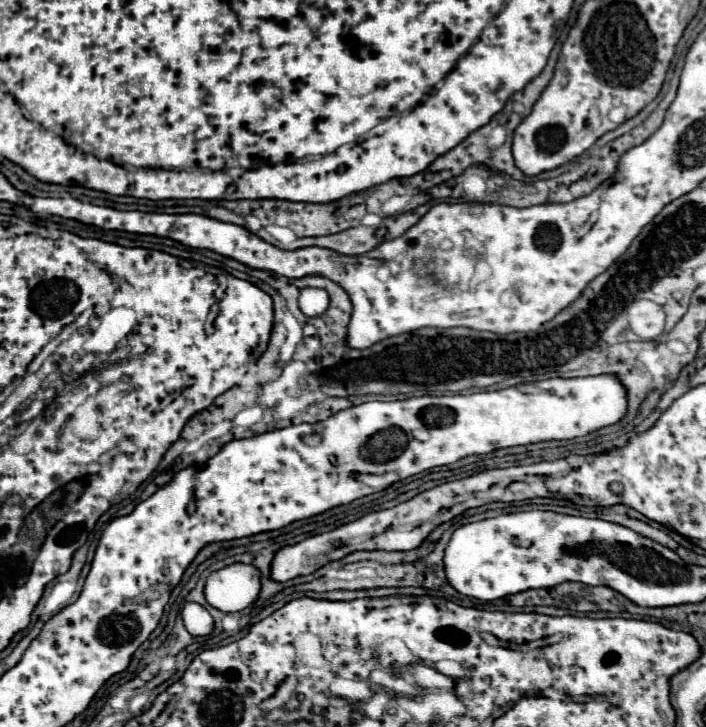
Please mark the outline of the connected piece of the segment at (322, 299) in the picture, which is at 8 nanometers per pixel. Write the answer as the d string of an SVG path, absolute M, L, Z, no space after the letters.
M306 288L306 298L310 298L310 316L312 318L324 314L330 306L330 296L320 288Z

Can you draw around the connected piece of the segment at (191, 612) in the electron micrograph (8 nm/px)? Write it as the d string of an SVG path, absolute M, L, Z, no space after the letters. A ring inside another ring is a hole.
M186 602L184 604L184 610L182 610L182 620L184 620L184 626L190 634L194 636L206 636L212 632L214 628L214 620L210 616L210 612L200 606L200 604L194 604L194 602Z

